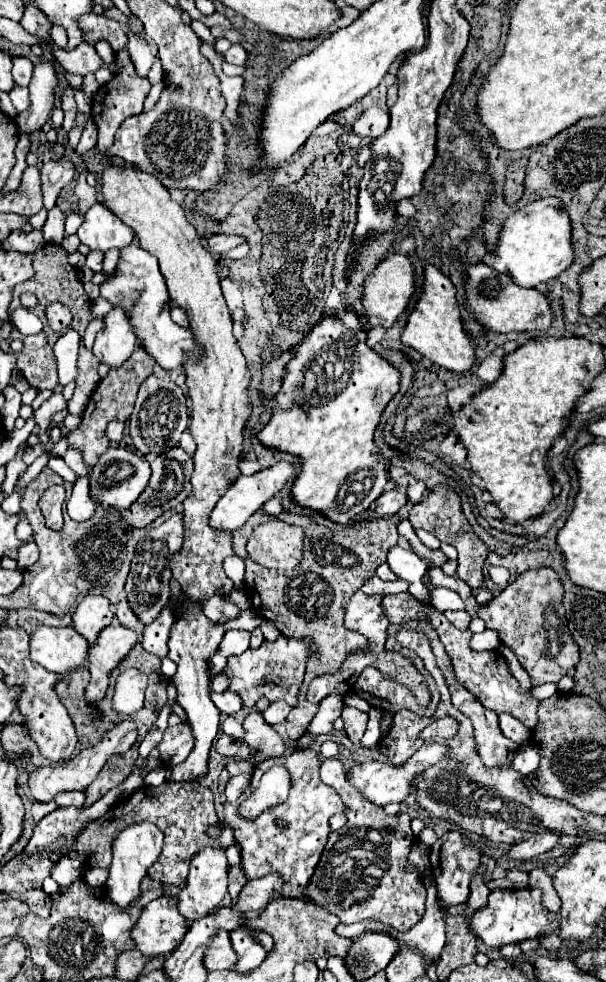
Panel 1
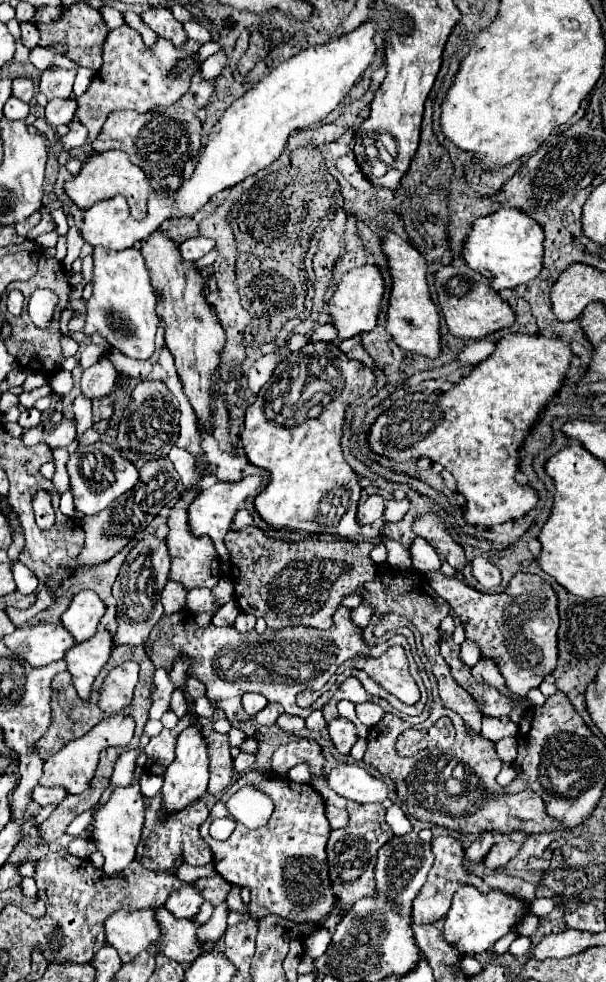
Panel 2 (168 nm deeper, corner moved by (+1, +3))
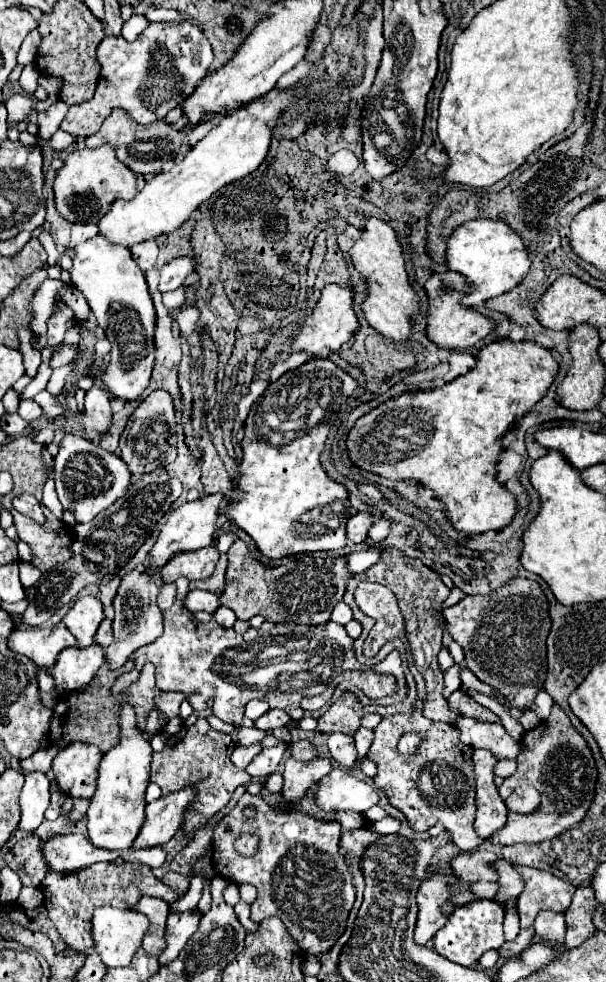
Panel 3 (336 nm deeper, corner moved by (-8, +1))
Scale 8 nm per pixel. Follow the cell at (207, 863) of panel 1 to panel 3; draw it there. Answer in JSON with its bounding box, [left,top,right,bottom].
[159,910,199,964]

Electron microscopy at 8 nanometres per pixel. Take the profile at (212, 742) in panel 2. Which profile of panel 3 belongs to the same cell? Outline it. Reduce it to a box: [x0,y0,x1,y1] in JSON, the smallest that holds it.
[151,716,251,834]

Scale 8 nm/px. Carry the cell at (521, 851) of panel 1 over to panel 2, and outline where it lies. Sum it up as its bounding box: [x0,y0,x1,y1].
[482,840,518,870]

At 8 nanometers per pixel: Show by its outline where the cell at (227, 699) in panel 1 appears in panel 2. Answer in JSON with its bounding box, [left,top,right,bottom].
[194,698,218,718]

